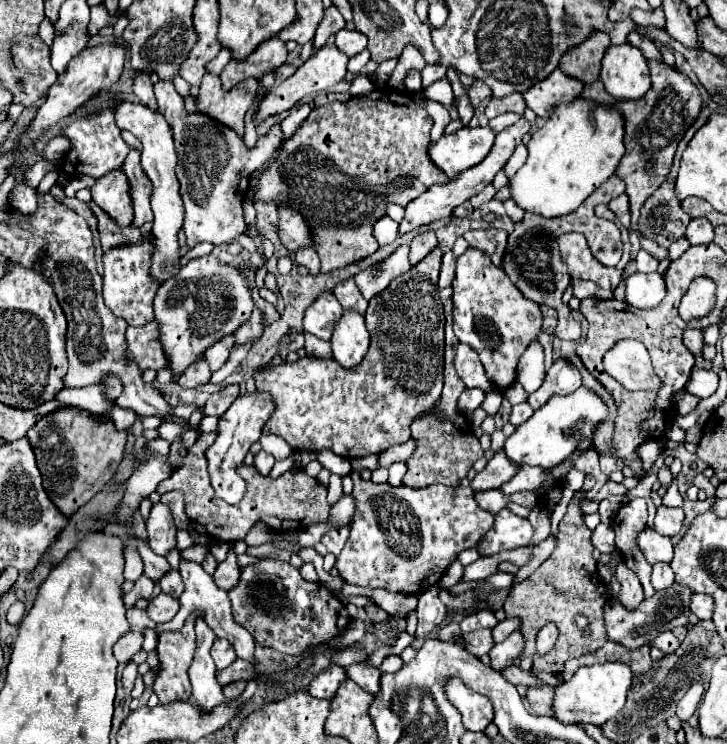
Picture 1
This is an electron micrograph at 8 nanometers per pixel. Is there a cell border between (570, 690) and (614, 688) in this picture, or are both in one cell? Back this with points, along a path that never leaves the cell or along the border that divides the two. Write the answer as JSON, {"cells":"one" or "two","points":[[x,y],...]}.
{"cells":"one","points":[[592,699]]}

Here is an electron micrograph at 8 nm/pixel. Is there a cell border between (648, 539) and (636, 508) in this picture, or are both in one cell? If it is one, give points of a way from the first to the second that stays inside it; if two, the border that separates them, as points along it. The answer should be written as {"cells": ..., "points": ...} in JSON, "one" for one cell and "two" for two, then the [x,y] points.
{"cells":"two","points":[[647,526],[646,529],[640,531],[637,542],[648,563],[653,566]]}

